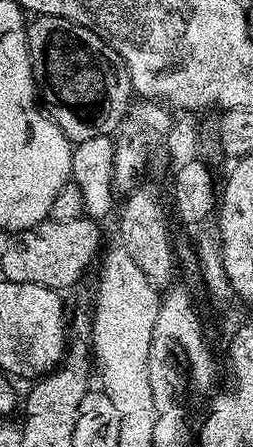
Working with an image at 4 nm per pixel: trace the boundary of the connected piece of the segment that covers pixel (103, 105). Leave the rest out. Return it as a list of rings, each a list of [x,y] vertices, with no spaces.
[[[35,16],[27,30],[27,49],[31,55],[31,71],[35,73],[38,95],[49,109],[51,119],[59,125],[72,145],[85,142],[85,138],[114,137],[118,133],[133,103],[133,89],[125,62],[117,50],[113,50],[113,46],[105,43],[91,28],[72,20],[60,16]]]

